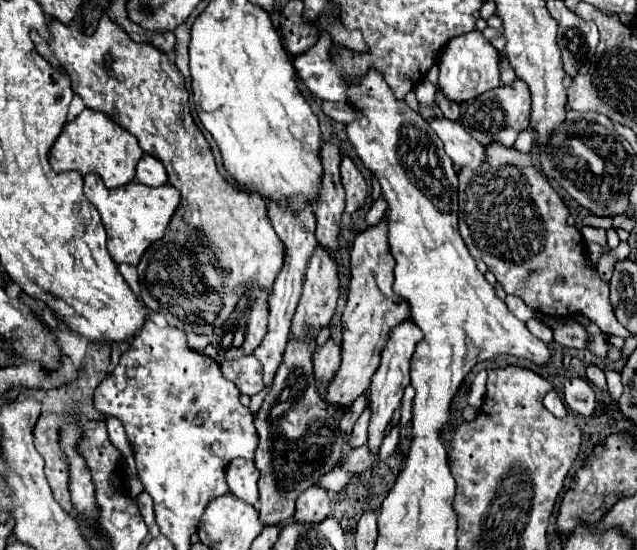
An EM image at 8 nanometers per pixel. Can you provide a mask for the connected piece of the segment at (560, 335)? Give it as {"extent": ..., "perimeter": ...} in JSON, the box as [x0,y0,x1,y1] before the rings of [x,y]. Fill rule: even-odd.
{"extent":[537,313,589,349],"perimeter":[[[537,313],[537,319],[547,323],[547,325],[553,325],[553,339],[555,339],[555,343],[559,343],[563,347],[573,347],[573,349],[585,349],[587,347],[587,333],[581,327],[581,323],[589,323],[587,317],[579,317],[577,319],[579,323],[573,323],[573,325],[567,325],[561,319],[543,317],[539,313]]]}

